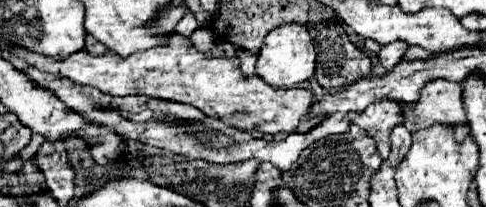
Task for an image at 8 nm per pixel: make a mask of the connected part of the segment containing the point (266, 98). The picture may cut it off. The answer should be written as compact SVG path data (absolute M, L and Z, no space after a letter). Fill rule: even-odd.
M169 33L167 43L137 51L129 57L107 51L105 55L91 55L89 51L71 53L67 59L55 61L55 73L69 77L73 83L91 85L107 95L147 95L177 103L187 103L201 109L209 117L233 119L239 129L259 129L263 133L307 133L311 123L301 121L311 105L311 91L307 89L275 89L257 75L245 77L239 69L239 59L227 59L219 47L209 53L199 53L191 41L179 33Z

